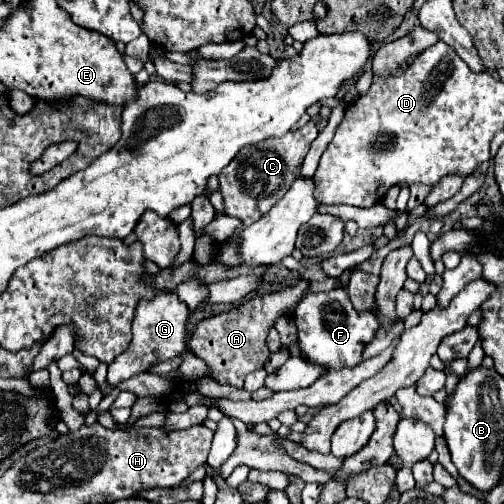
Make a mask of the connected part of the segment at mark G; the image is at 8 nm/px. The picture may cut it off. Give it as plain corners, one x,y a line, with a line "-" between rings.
159,292
159,296
153,302
141,302
137,306
137,314
133,320
133,340
129,344
129,348
117,356
117,360
113,364
109,364
107,370
107,384
109,386
117,386
119,382
141,374
141,372
149,372
151,366
171,360
179,354
183,354
187,350
187,318
189,318
189,310
183,302
179,302
177,294
165,294

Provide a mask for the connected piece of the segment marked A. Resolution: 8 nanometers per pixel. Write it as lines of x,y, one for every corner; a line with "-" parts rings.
299,280
295,286
287,286
281,292
255,296
225,314
199,322
193,336
189,338
191,352
201,360
205,360
213,380
241,388
245,376
255,370
261,370
265,366
265,360
269,358
269,348
265,344
269,328
275,326
277,318
281,318
285,310
289,310
293,304
297,304
303,298
307,284
309,284
307,280

